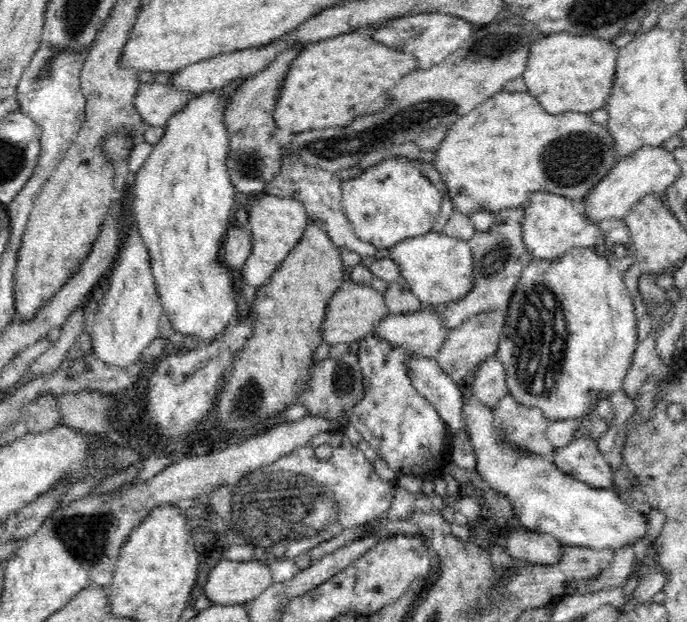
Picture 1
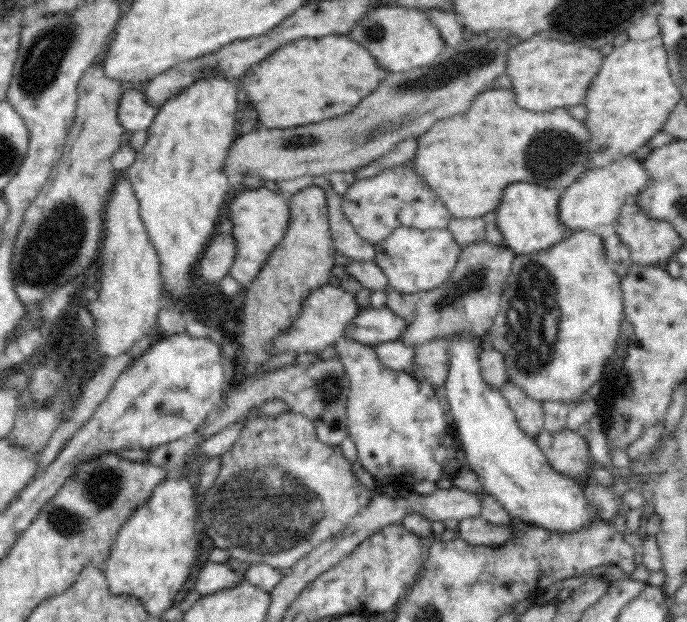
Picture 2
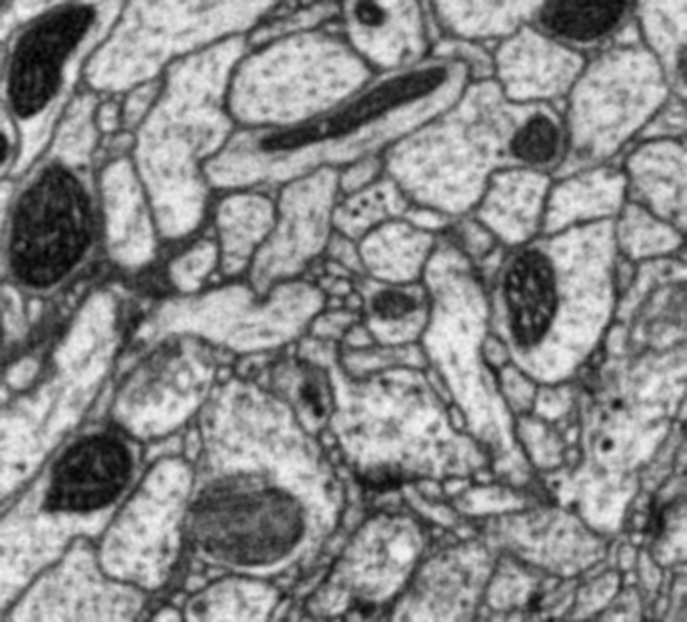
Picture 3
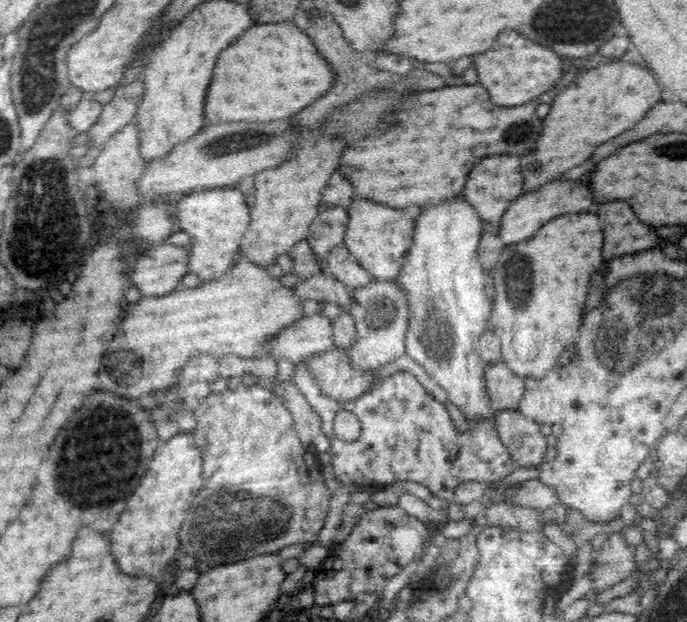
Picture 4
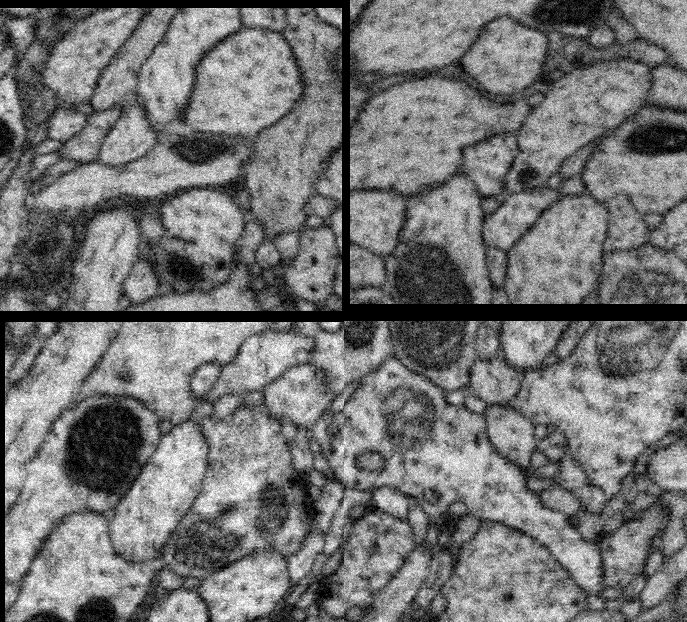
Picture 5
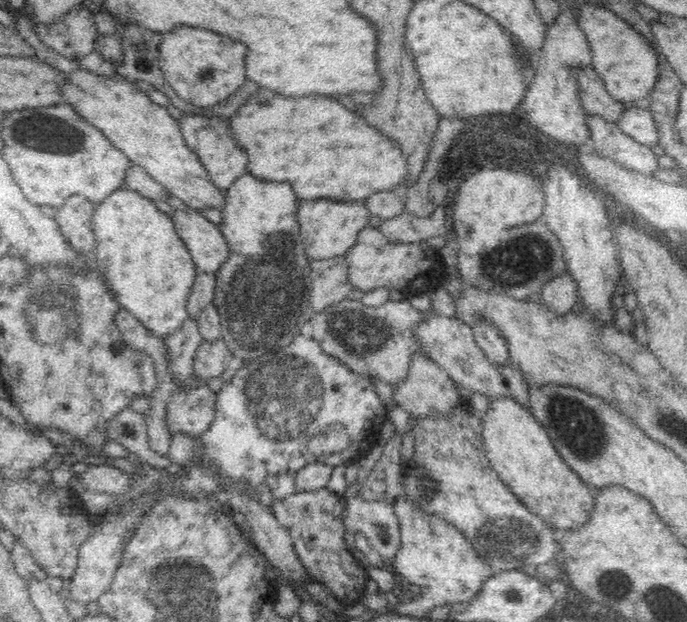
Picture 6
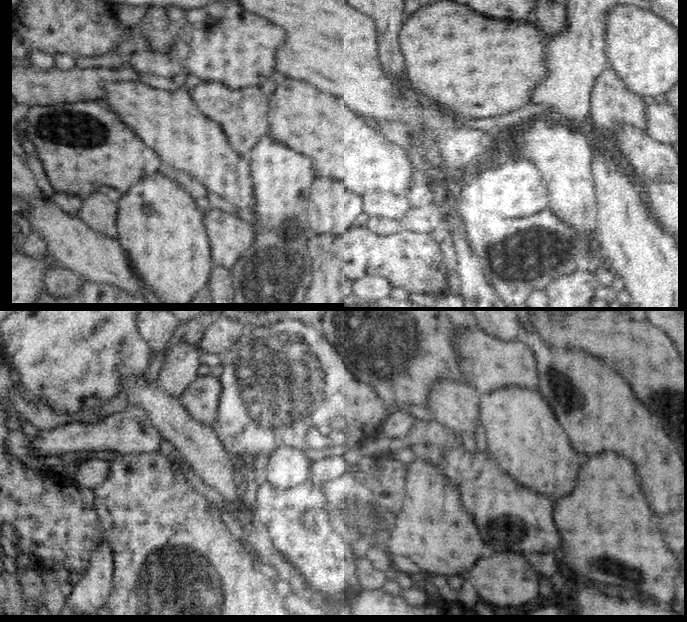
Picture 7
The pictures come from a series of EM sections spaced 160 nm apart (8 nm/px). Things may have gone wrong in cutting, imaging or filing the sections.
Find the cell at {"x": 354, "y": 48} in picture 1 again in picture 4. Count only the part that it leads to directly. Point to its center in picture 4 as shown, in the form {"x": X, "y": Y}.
{"x": 271, "y": 71}

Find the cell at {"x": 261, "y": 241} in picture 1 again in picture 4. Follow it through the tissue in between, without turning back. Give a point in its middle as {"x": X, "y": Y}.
{"x": 217, "y": 220}

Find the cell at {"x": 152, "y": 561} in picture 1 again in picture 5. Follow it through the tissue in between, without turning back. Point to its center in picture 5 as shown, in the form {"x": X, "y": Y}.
{"x": 172, "y": 479}

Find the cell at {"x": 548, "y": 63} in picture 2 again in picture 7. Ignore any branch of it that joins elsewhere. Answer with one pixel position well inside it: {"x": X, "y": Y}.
{"x": 219, "y": 42}

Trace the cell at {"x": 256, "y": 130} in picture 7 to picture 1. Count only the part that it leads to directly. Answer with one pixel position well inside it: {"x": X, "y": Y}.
{"x": 551, "y": 226}

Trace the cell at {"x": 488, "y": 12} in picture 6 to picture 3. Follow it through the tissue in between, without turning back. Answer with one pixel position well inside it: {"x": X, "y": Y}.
{"x": 188, "y": 122}

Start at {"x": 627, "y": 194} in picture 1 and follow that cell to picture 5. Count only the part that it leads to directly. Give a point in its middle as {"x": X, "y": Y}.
{"x": 502, "y": 229}

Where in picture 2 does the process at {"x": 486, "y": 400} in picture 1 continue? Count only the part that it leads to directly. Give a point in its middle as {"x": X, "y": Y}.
{"x": 492, "y": 364}

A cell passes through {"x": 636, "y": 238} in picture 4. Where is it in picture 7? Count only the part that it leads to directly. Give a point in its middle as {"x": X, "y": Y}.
{"x": 98, "y": 211}

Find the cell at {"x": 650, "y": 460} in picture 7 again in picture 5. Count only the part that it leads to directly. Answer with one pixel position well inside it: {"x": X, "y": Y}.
{"x": 93, "y": 455}

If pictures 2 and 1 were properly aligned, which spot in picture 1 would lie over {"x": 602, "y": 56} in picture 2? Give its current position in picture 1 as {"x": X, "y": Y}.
{"x": 602, "y": 56}

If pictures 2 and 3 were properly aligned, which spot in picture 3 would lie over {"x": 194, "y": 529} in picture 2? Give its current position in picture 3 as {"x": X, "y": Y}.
{"x": 191, "y": 532}

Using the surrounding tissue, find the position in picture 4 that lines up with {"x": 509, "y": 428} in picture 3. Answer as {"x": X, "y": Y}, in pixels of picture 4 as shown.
{"x": 506, "y": 436}

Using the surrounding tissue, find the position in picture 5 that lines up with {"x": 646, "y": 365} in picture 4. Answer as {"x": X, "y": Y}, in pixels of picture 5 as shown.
{"x": 656, "y": 374}

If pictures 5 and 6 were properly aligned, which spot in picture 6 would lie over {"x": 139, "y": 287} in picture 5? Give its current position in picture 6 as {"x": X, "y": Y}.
{"x": 544, "y": 286}

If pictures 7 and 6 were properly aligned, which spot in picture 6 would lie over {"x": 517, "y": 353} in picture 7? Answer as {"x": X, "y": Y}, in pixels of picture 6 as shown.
{"x": 518, "y": 361}

